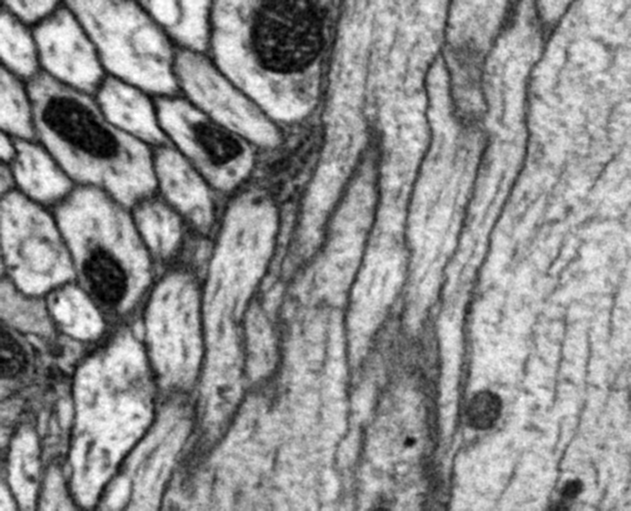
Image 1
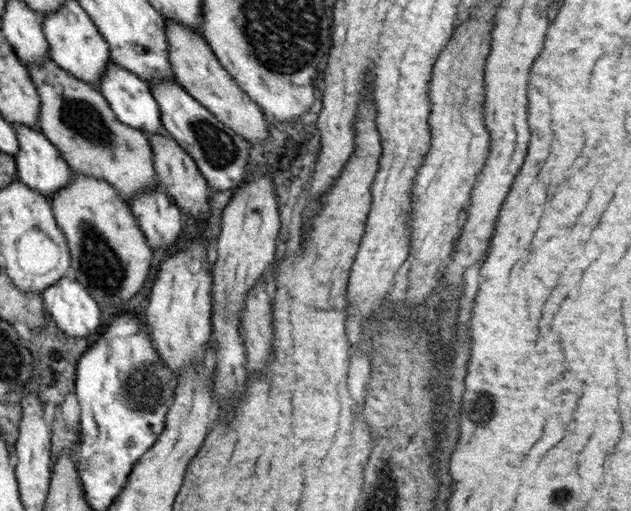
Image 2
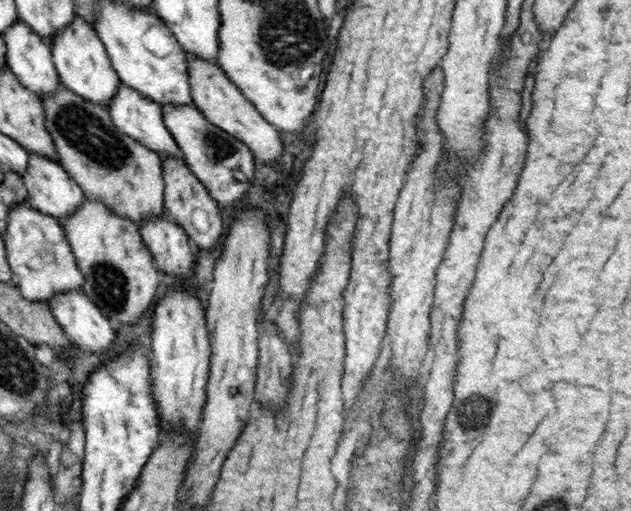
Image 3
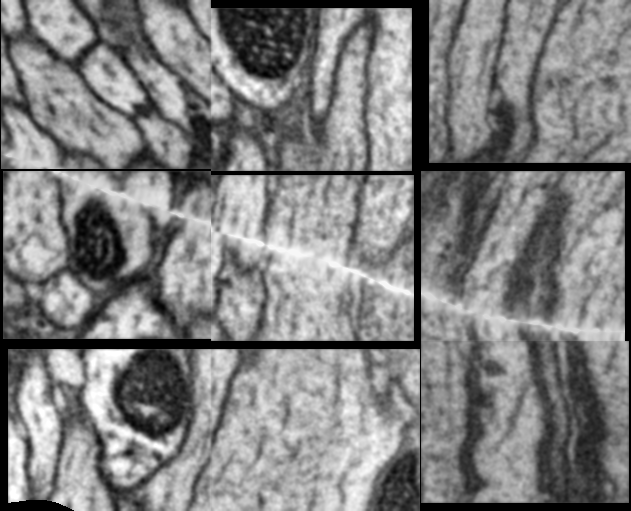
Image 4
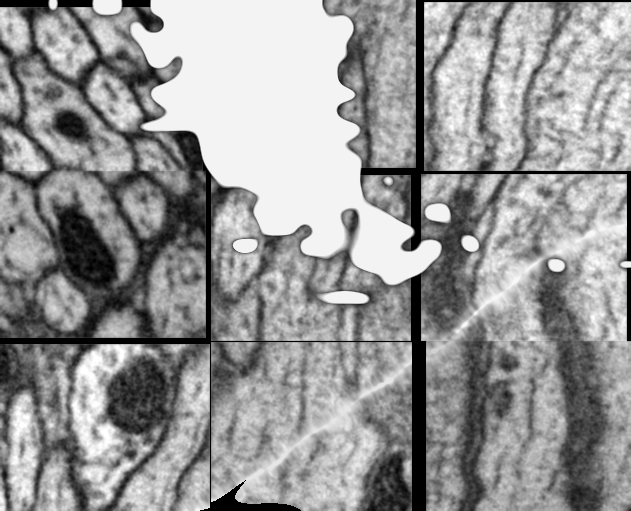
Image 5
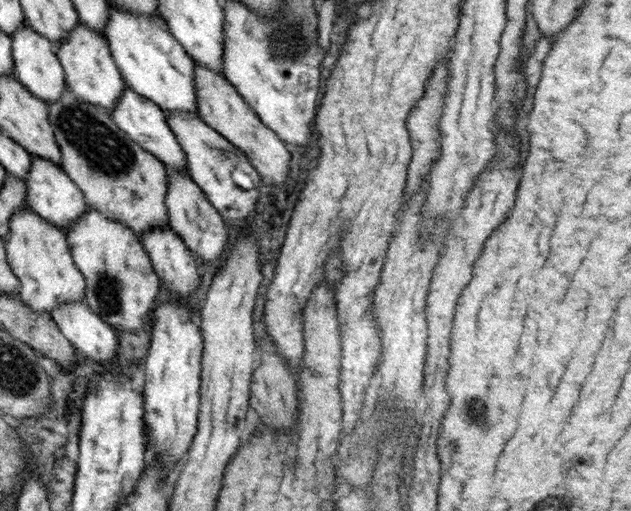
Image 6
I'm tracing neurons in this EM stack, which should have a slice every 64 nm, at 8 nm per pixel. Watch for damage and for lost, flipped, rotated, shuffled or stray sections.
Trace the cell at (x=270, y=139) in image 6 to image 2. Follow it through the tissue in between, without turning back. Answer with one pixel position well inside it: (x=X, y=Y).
(x=196, y=68)

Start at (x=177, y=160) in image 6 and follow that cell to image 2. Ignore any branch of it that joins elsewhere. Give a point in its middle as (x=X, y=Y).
(x=134, y=104)

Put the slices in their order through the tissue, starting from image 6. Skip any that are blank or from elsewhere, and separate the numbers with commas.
6, 3, 1, 2, 5, 4

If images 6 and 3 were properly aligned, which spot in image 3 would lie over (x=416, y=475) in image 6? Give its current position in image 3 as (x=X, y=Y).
(x=409, y=479)

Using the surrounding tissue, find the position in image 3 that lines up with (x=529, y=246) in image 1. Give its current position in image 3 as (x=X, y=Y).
(x=532, y=245)

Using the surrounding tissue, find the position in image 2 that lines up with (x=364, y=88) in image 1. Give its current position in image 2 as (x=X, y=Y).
(x=362, y=97)

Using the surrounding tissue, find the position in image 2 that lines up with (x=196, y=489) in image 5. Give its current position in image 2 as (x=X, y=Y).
(x=201, y=477)

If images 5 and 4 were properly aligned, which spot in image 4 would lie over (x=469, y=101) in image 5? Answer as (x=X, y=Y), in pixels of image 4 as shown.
(x=476, y=84)

